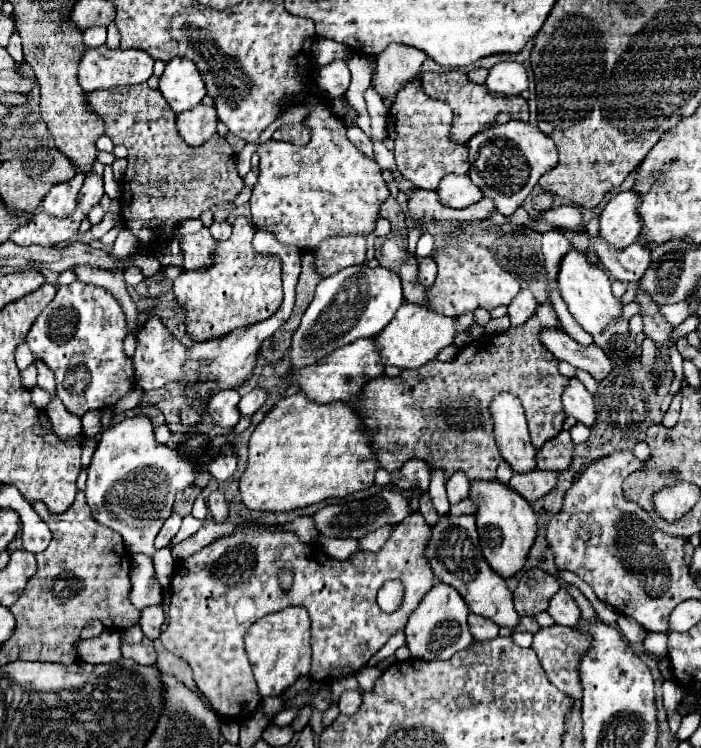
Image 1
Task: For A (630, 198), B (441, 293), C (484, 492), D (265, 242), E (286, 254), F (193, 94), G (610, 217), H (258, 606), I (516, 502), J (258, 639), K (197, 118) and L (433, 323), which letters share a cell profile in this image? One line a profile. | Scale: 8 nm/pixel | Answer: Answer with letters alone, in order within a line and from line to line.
A G
B
C I
D E
F
H
J
K
L

